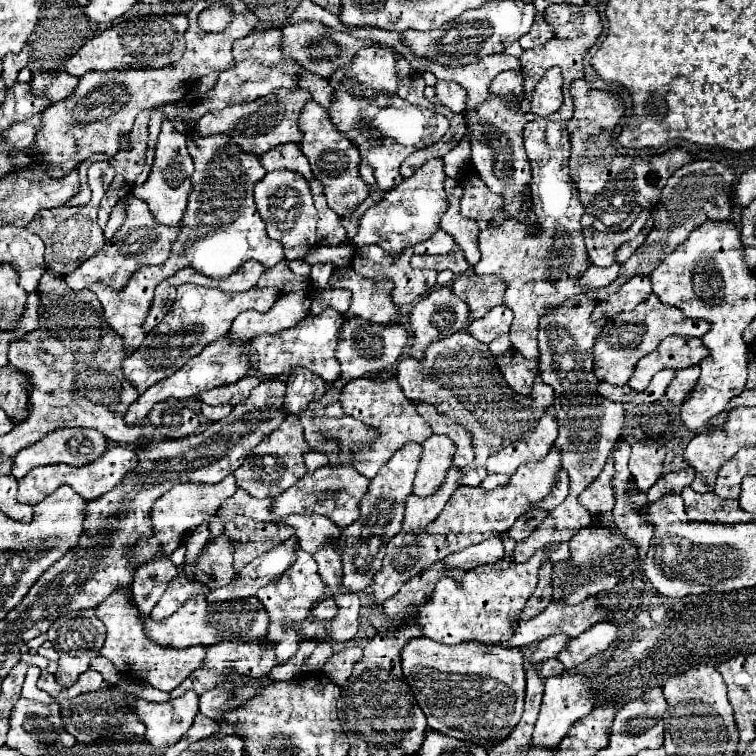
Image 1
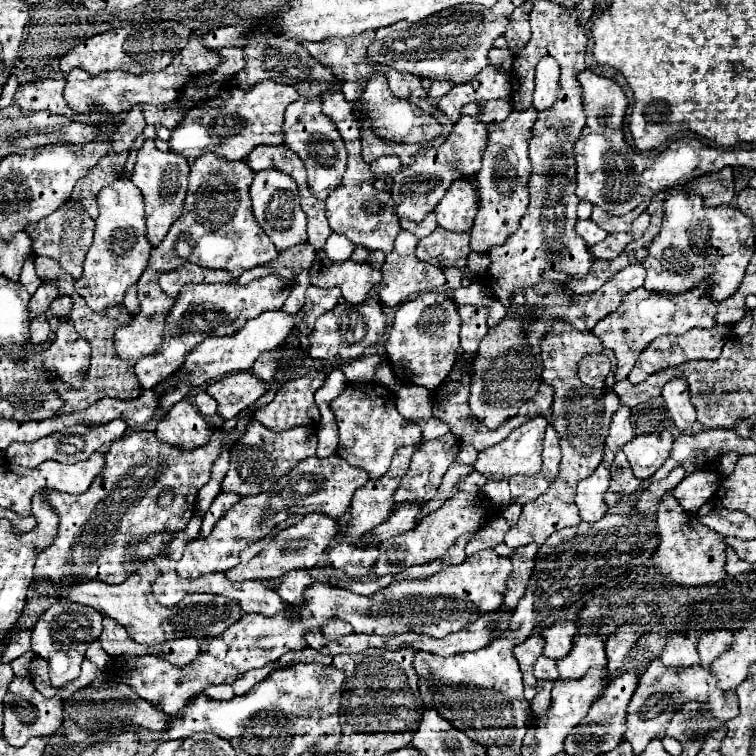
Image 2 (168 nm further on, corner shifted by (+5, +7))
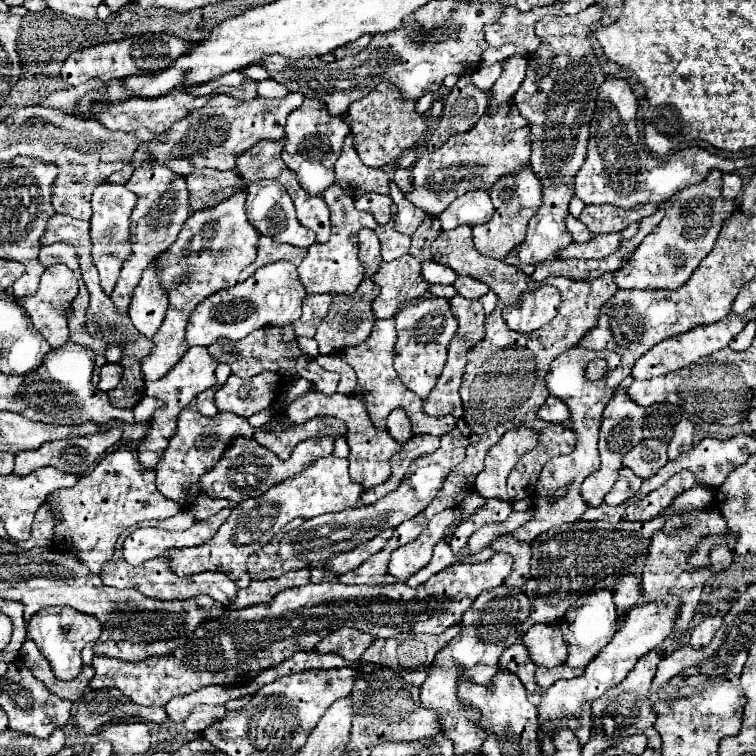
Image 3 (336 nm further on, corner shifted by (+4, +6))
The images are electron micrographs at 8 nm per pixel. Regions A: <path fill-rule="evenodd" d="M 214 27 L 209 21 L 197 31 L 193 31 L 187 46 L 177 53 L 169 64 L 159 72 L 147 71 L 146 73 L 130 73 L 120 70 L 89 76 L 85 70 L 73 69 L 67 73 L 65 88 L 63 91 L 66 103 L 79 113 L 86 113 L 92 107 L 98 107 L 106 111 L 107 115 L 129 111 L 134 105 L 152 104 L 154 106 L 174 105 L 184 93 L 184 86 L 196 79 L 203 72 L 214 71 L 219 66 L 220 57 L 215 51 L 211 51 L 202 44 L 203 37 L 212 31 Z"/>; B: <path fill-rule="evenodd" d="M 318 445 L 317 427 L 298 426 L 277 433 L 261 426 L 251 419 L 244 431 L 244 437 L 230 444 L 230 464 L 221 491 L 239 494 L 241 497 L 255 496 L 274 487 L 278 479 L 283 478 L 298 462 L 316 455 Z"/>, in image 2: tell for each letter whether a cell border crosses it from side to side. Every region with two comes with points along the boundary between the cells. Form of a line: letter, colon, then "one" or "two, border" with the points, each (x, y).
A: one
B: one

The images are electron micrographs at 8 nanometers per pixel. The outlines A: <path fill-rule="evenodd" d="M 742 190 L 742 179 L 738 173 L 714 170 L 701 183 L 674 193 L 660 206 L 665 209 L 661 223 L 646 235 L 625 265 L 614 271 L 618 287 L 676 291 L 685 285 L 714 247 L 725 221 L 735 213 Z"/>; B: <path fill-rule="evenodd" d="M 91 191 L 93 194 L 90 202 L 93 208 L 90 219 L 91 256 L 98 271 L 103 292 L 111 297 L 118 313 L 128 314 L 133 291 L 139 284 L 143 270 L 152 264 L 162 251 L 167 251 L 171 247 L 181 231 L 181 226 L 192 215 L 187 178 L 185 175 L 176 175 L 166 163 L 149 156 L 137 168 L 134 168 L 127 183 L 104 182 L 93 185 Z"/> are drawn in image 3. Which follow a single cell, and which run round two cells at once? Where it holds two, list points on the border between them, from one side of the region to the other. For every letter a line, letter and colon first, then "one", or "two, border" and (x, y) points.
A: two, border (722, 173), (720, 194), (725, 199), (736, 201)
B: two, border (124, 183), (137, 197), (131, 213), (129, 230), (131, 253), (122, 264), (110, 295)

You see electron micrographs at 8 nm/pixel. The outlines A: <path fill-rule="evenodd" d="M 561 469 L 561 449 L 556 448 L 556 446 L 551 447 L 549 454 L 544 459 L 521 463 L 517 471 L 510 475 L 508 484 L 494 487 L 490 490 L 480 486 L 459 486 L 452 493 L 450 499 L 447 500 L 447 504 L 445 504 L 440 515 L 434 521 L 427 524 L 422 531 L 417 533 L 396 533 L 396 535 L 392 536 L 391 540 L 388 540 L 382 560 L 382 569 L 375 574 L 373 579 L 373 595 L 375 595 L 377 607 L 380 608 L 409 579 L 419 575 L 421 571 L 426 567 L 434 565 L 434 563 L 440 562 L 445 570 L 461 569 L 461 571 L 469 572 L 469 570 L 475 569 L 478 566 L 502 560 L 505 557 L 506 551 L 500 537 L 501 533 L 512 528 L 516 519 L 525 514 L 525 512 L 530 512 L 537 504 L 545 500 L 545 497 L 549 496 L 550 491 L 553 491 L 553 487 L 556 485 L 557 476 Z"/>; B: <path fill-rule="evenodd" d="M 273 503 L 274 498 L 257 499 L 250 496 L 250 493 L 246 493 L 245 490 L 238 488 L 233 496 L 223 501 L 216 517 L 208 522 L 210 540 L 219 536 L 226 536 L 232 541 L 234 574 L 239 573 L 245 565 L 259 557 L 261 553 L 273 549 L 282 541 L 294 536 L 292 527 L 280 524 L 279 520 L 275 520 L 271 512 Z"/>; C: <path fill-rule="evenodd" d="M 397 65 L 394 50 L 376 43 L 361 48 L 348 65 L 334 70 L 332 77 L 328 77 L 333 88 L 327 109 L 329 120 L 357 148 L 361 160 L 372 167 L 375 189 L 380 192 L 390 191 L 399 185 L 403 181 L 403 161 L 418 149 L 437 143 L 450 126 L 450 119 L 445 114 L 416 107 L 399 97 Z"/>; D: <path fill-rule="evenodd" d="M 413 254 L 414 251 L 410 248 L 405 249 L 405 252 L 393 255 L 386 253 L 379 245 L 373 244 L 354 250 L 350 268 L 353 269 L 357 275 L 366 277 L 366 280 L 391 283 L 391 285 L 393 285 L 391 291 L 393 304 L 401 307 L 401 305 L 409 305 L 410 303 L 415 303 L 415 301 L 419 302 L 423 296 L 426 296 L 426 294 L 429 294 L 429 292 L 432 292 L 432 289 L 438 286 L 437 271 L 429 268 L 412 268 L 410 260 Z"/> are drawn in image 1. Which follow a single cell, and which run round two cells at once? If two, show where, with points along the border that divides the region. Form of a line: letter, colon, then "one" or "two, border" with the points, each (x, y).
A: two, border (499, 536), (491, 536), (477, 544), (471, 544), (459, 551), (451, 552), (440, 562)
B: two, border (217, 515), (221, 515), (224, 518), (244, 515), (266, 522), (275, 521)
C: one
D: one

